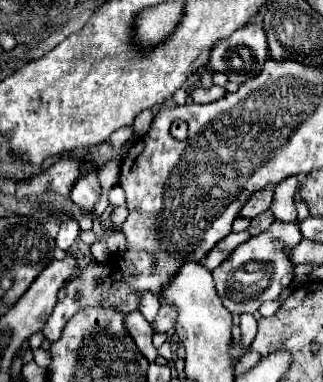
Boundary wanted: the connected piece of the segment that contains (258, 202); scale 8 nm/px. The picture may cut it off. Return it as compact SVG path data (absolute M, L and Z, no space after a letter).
M266 186L266 188L258 190L256 194L252 194L252 196L248 198L248 202L244 204L244 208L240 210L240 216L250 218L250 220L256 218L258 214L262 214L264 210L270 208L272 196L274 196L274 186Z

